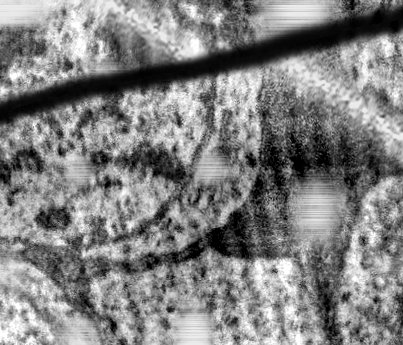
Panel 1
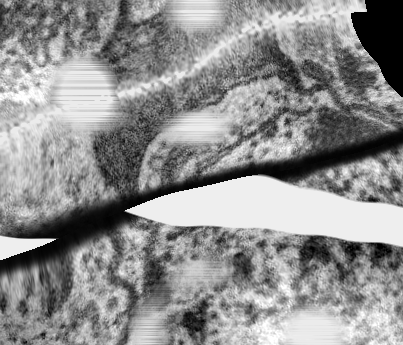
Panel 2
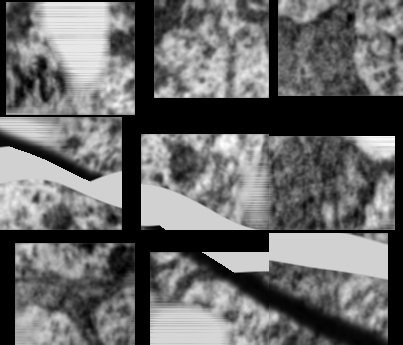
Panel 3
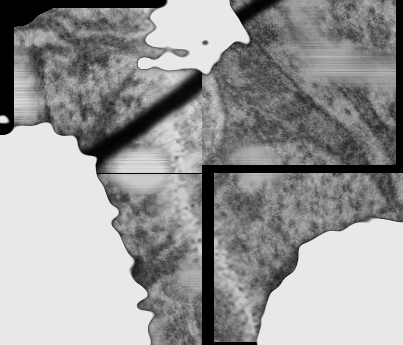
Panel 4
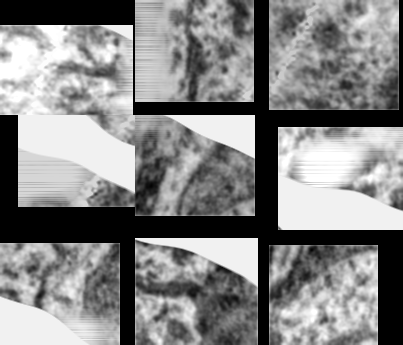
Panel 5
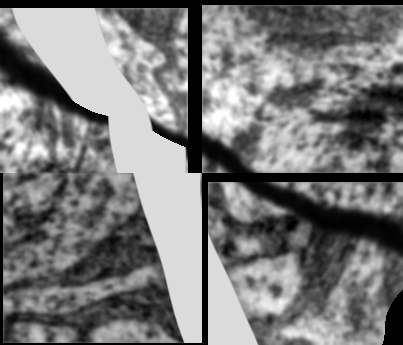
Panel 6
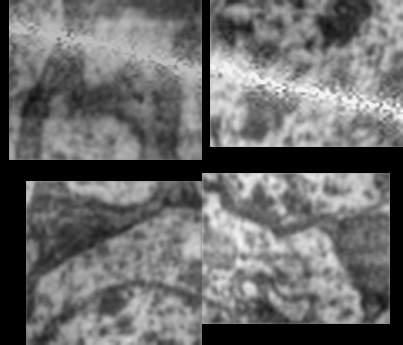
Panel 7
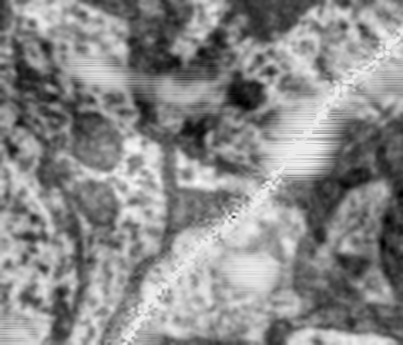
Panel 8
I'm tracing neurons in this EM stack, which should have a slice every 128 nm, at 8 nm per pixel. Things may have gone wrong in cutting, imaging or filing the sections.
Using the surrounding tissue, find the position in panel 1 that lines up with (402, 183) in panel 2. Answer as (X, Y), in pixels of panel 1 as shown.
(65, 32)

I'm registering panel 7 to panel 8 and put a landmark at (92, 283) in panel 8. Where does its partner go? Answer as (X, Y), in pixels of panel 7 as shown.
(126, 267)

